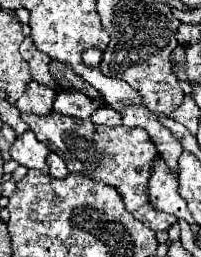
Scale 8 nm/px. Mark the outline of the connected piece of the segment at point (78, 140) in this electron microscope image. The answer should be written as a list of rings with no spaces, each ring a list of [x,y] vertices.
[[[55,110],[45,116],[23,112],[21,118],[29,124],[39,142],[43,142],[51,152],[63,158],[69,172],[87,172],[87,176],[91,176],[93,180],[115,186],[125,202],[125,208],[145,226],[155,232],[161,232],[169,230],[169,226],[175,222],[173,216],[155,210],[149,202],[147,176],[151,176],[151,160],[157,156],[157,148],[155,144],[151,144],[151,138],[147,136],[147,132],[143,132],[143,128],[99,126],[91,120],[63,116]]]

